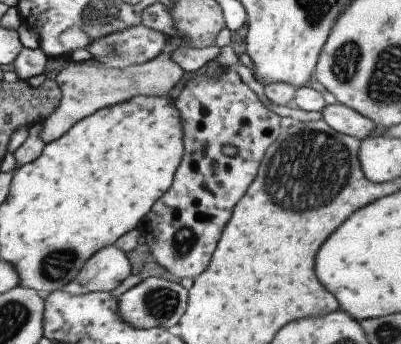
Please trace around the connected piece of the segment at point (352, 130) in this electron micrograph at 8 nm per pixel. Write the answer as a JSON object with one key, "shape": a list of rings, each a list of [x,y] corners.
{"shape":[[[335,102],[320,111],[322,120],[335,129],[337,133],[345,133],[358,140],[365,139],[371,130],[375,129],[374,122],[362,115],[359,115],[354,109],[345,107],[345,105]]]}

